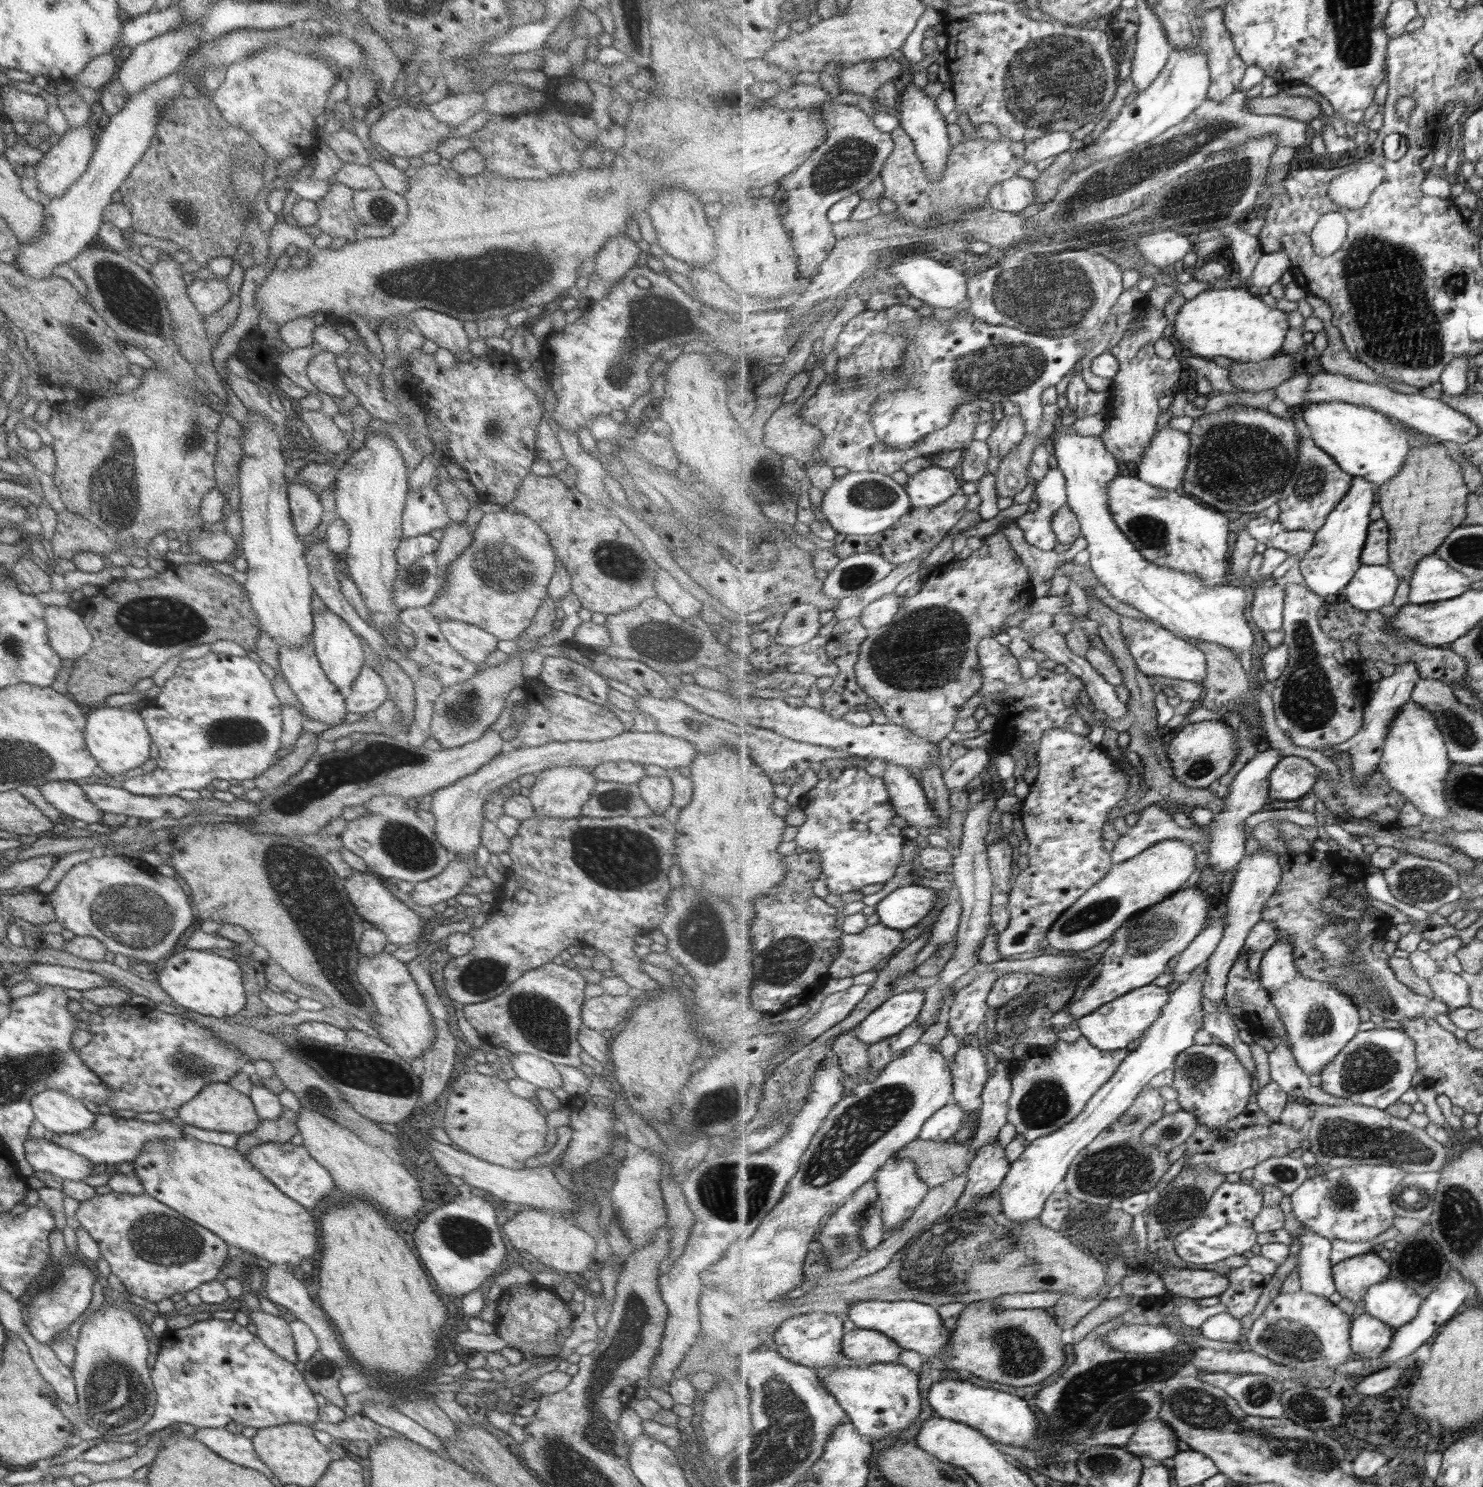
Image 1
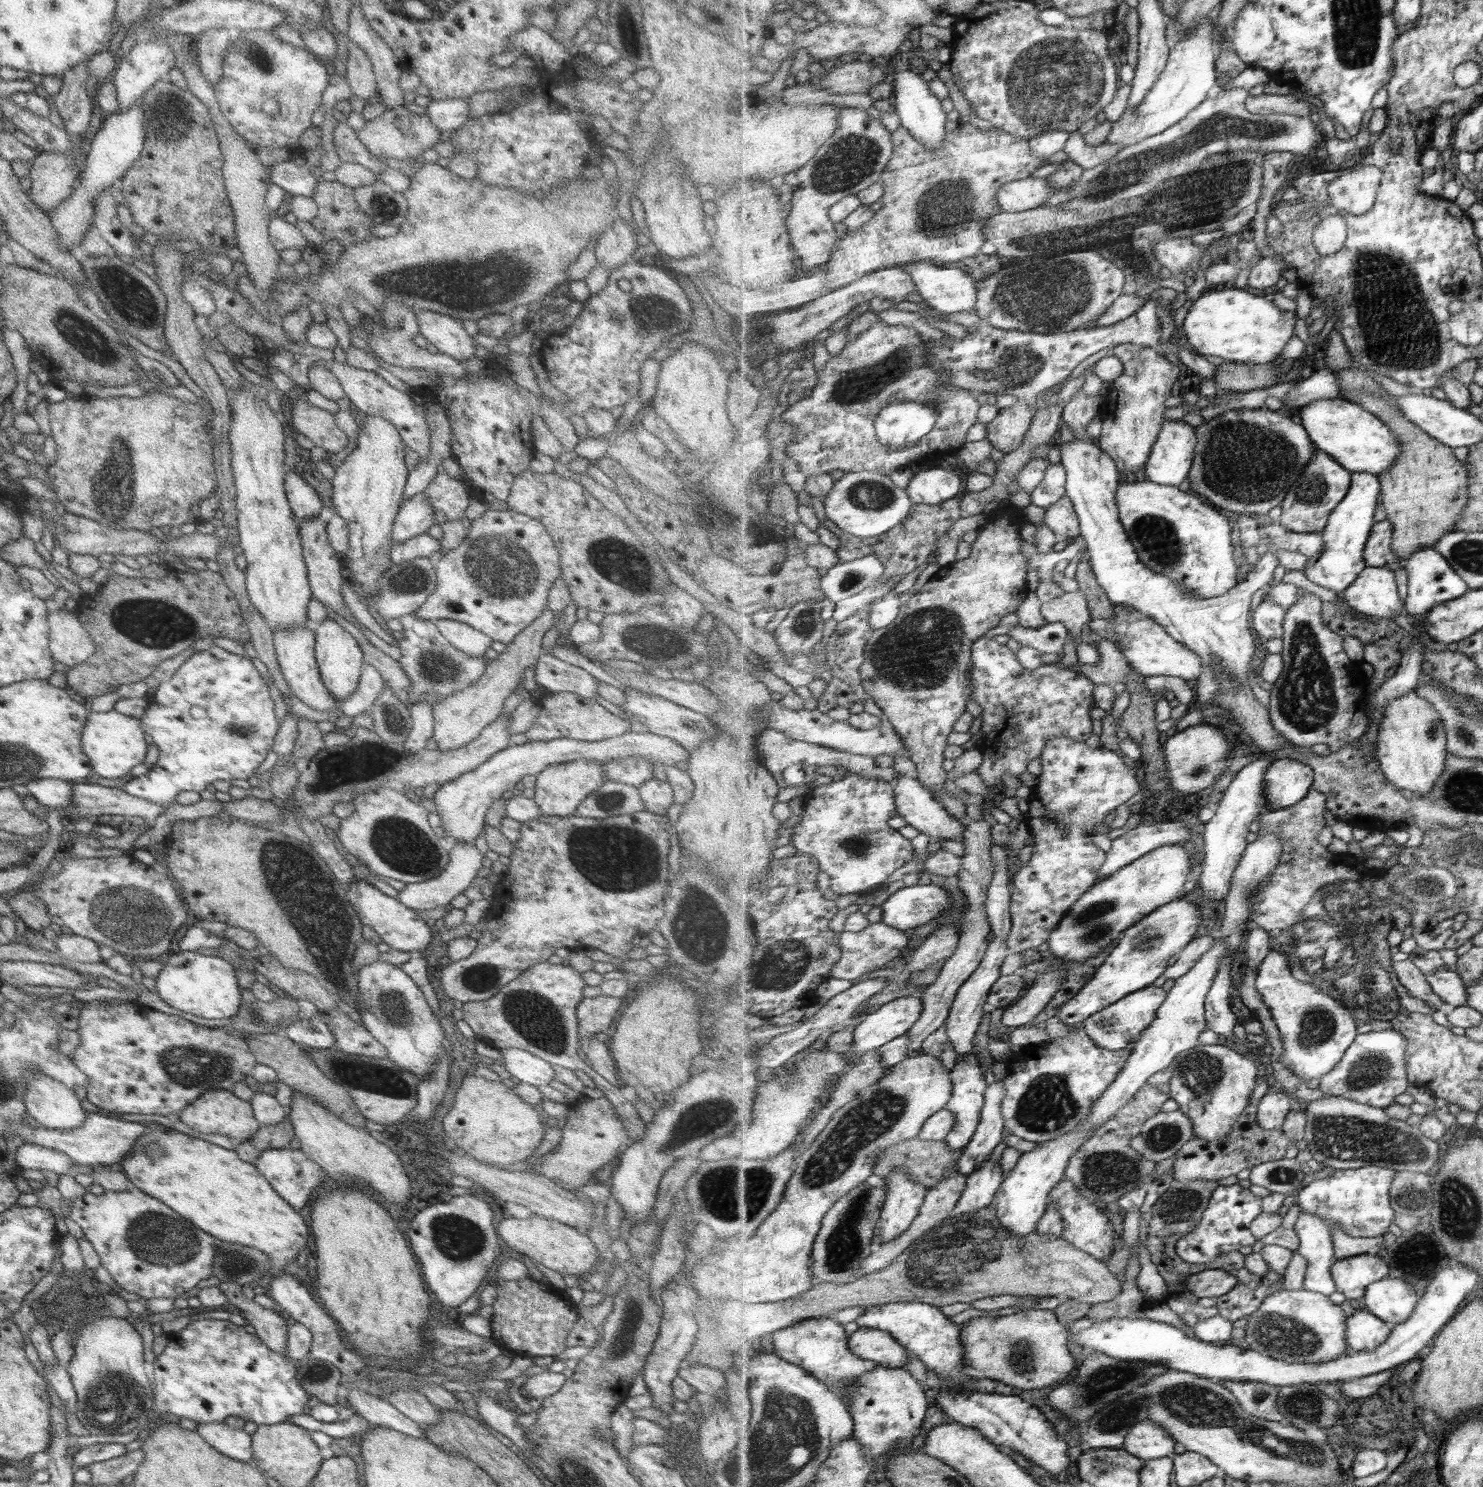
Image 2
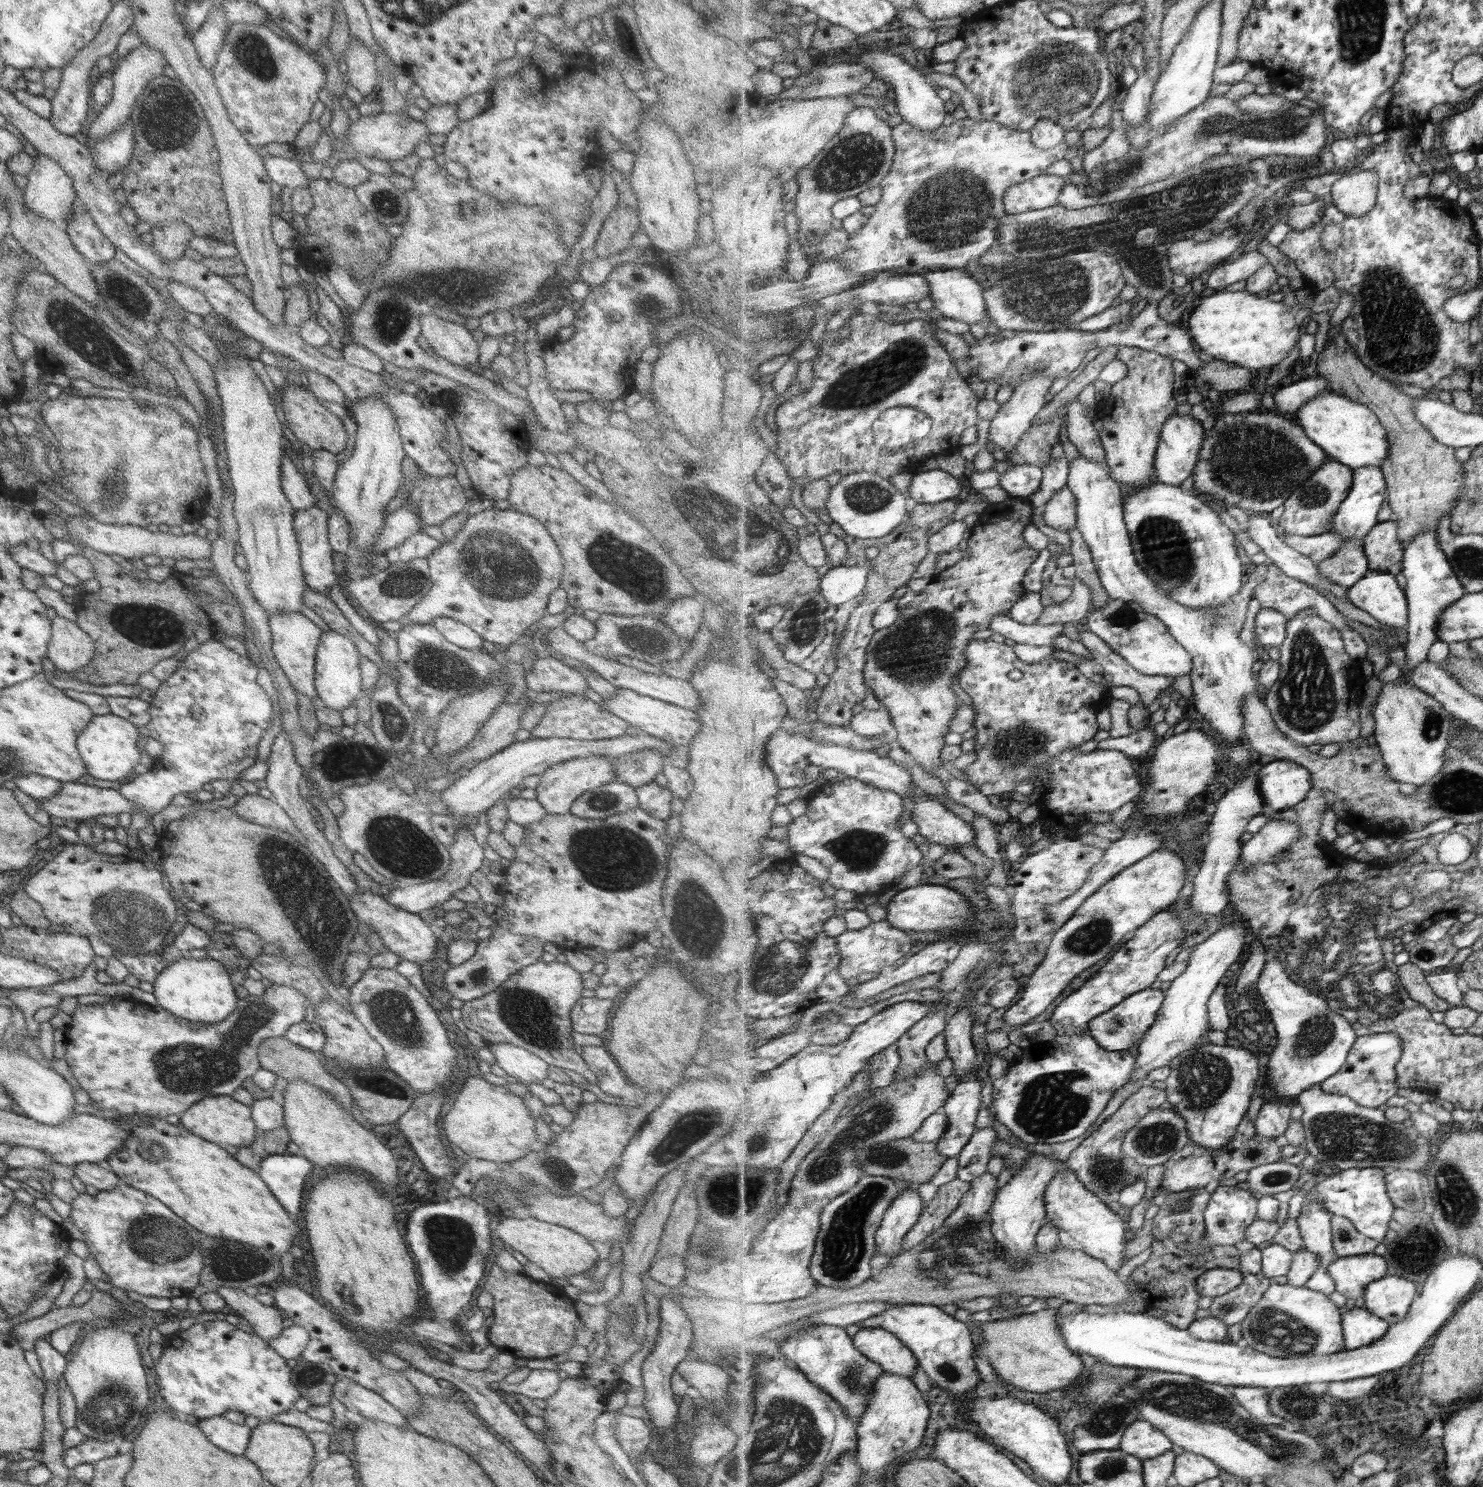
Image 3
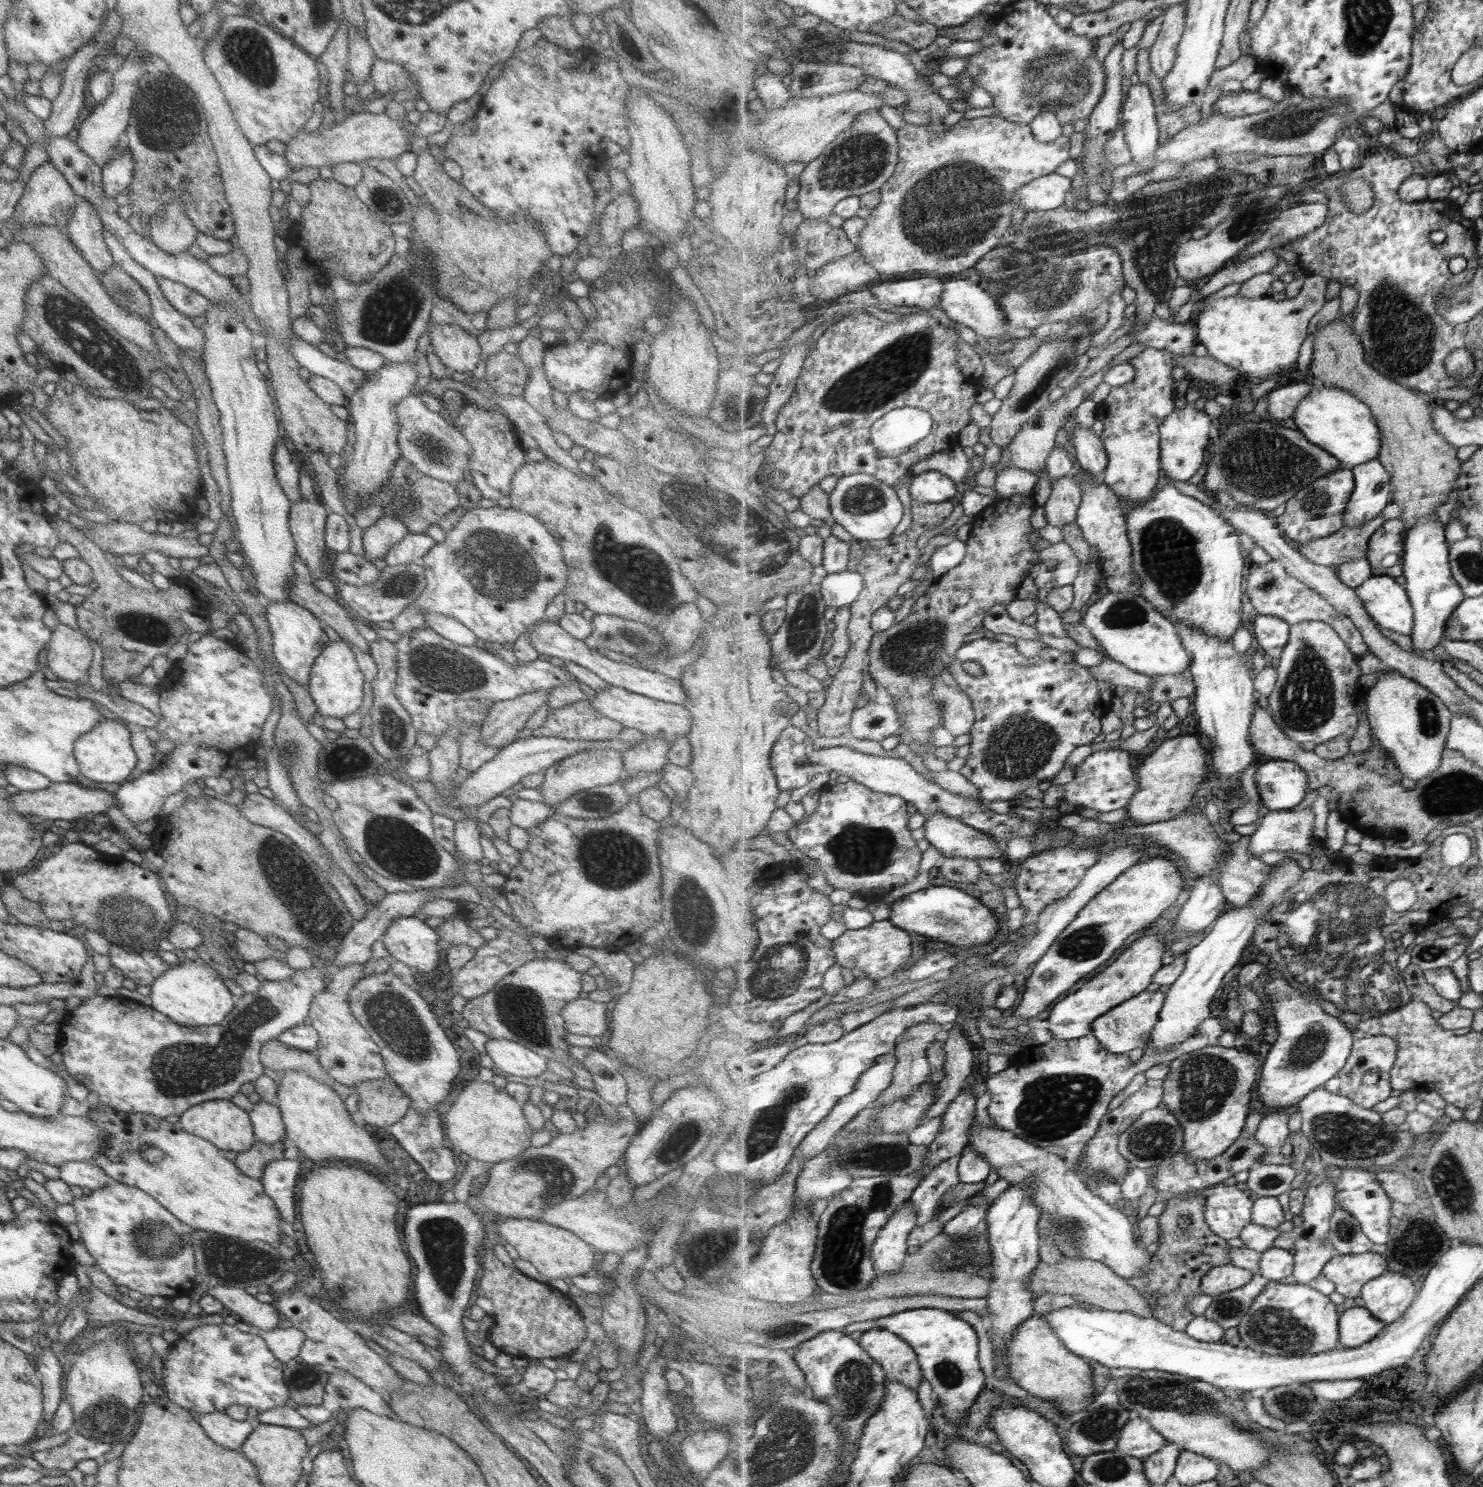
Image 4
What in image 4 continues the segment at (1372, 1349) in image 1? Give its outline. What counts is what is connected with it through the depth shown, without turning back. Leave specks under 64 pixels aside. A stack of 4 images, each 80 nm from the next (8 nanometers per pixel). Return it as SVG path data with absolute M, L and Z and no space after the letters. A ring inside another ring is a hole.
M1351 1307L1343 1311L1339 1319L1340 1341L1345 1348L1357 1348L1370 1343L1386 1327L1370 1309Z

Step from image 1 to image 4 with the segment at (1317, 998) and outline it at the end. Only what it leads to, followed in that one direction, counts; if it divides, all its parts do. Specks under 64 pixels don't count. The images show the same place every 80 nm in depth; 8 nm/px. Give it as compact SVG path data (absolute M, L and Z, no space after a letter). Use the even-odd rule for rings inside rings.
M1275 965L1268 967L1269 978L1264 977L1260 984L1263 987L1265 1000L1270 1000L1274 1009L1274 1018L1277 1024L1278 1037L1271 1046L1263 1063L1260 1080L1256 1092L1262 1107L1272 1112L1279 1112L1283 1108L1299 1105L1310 1092L1324 1087L1331 1079L1339 1074L1347 1064L1354 1050L1353 1028L1341 1022L1341 1018L1327 1014L1323 1006L1317 1002L1317 995L1305 993L1296 987Z

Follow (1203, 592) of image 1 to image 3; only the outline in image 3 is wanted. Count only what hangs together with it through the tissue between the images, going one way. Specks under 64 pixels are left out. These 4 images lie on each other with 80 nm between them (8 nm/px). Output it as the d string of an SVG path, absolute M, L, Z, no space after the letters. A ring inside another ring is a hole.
M1079 454L1070 460L1068 487L1077 497L1077 528L1090 546L1097 572L1103 588L1113 600L1135 601L1149 614L1157 616L1169 628L1169 633L1194 658L1192 686L1194 695L1192 705L1194 713L1220 734L1229 748L1225 747L1225 762L1239 766L1251 758L1251 752L1243 748L1243 704L1245 698L1255 694L1258 680L1255 680L1255 667L1260 663L1254 644L1241 640L1241 630L1245 626L1249 602L1253 600L1258 586L1266 580L1271 560L1251 567L1247 584L1240 593L1221 607L1217 616L1211 620L1203 609L1191 608L1172 599L1158 582L1139 564L1135 556L1134 545L1124 519L1124 497L1121 483L1110 474L1111 467L1105 460L1102 463Z

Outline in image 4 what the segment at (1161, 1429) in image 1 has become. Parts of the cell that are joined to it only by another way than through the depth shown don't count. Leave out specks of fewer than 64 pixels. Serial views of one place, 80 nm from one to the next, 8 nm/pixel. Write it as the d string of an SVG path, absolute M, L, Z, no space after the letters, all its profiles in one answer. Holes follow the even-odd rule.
M1134 1415L1119 1435L1117 1450L1127 1456L1145 1460L1170 1443L1150 1421Z

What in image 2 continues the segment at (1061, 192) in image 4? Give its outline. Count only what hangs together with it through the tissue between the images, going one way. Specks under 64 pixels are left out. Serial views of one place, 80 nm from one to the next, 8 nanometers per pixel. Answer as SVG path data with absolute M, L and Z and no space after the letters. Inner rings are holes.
M1049 178L1015 180L999 191L999 205L1004 212L1024 212L1041 208L1055 190L1049 188Z

